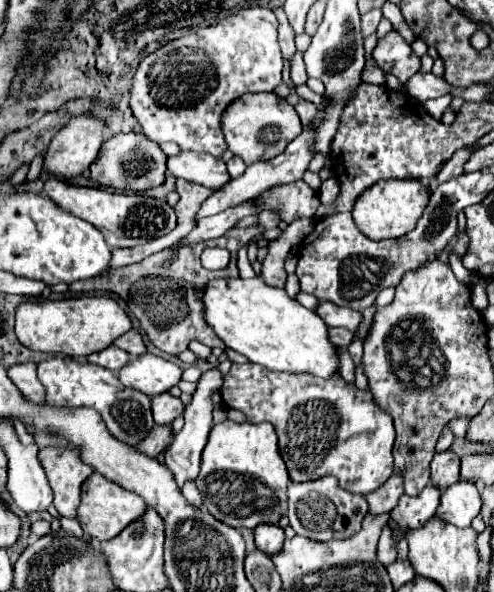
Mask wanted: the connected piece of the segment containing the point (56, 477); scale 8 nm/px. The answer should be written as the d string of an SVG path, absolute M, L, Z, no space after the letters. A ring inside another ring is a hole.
M71 446L43 448L39 450L39 460L45 468L49 486L53 488L55 508L61 516L75 518L81 502L81 484L87 480L93 468L83 464L79 452Z

